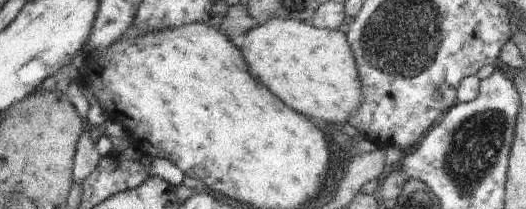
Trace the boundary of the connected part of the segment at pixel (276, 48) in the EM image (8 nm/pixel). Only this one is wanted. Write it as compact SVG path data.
M271 18L245 35L240 52L248 63L250 74L261 80L285 105L309 117L314 122L333 123L342 126L358 114L362 99L362 85L356 61L346 35L340 30L318 28L299 20Z

